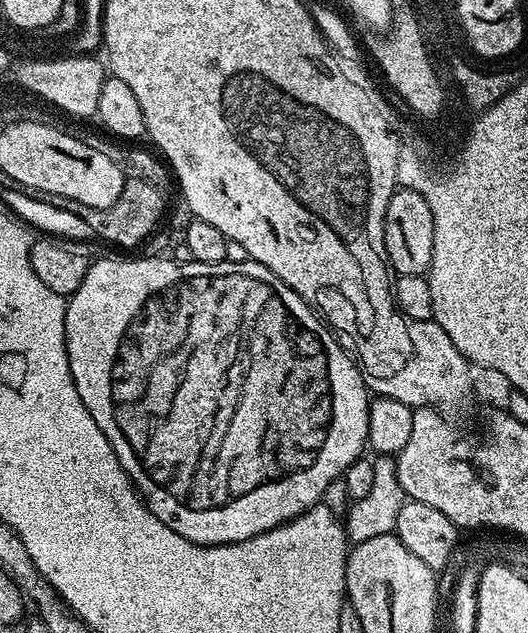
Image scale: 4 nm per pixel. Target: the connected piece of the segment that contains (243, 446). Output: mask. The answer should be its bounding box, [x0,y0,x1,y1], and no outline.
[64,257,370,547]

